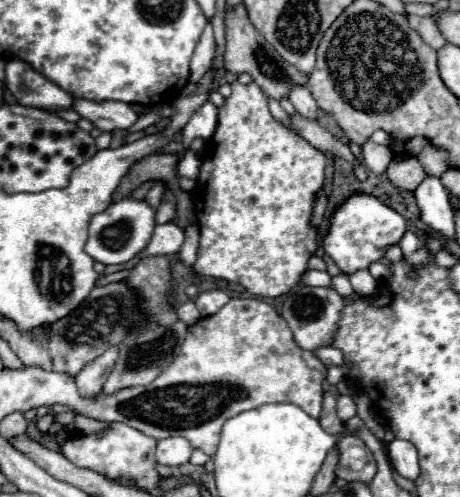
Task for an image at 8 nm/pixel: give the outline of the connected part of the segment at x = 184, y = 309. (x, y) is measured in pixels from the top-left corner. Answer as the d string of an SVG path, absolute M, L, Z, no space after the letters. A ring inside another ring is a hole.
M187 302L187 304L177 306L177 316L179 316L179 320L185 322L187 326L197 324L197 320L201 318L201 316L199 316L199 310L197 310L197 306L195 306L193 302Z

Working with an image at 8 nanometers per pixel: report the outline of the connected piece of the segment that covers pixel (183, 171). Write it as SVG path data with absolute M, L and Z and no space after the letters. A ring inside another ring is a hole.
M191 150L183 154L183 158L179 160L179 176L183 178L189 178L189 180L197 180L199 176L199 166L201 162L199 160L191 160Z

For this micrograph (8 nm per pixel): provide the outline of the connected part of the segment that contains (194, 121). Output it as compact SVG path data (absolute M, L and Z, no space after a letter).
M205 102L193 116L191 120L187 122L187 126L183 128L183 144L189 148L191 140L193 138L199 138L199 136L211 136L217 128L217 114L219 114L219 108L213 104L213 102Z

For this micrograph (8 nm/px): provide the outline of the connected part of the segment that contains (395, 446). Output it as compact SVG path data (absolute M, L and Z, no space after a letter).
M395 438L387 446L387 452L389 452L389 460L391 460L393 468L399 472L399 476L403 476L407 480L419 478L421 466L419 466L419 458L417 458L417 448L411 442Z

